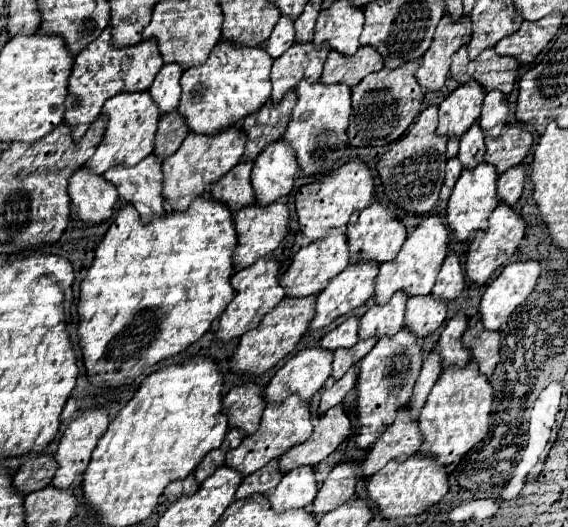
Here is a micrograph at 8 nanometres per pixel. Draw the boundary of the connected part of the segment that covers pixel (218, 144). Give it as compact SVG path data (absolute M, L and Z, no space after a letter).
M237 126L223 128L219 134L213 134L213 136L189 132L181 148L163 160L163 176L165 176L163 178L163 198L169 200L171 210L187 210L193 198L209 190L211 182L219 180L233 166L237 166L237 162L241 160L245 152L245 144L247 144L247 134Z

